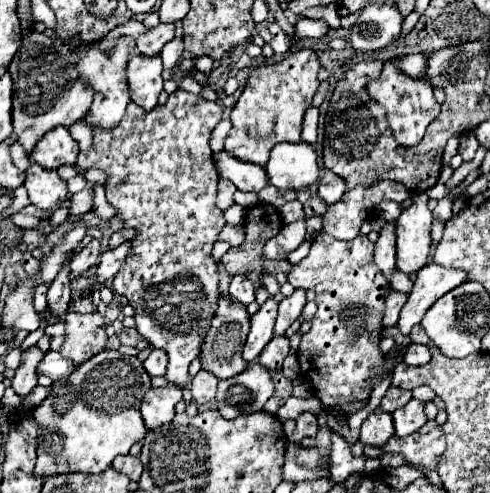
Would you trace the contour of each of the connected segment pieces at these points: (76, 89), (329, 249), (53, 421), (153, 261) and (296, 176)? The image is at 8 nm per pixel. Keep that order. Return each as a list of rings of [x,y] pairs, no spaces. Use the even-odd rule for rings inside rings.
[[[30,32],[22,38],[18,54],[12,58],[8,72],[14,80],[14,94],[12,94],[12,126],[16,140],[24,146],[30,154],[36,142],[56,126],[70,126],[84,118],[92,102],[92,90],[78,80],[78,72],[74,68],[76,54],[72,48],[62,44],[54,48],[54,40],[40,34]]]
[[[320,232],[314,238],[308,256],[288,274],[288,282],[294,288],[314,290],[318,304],[312,328],[302,336],[296,350],[300,372],[310,380],[314,396],[320,398],[326,408],[342,414],[350,414],[350,408],[344,406],[348,400],[366,402],[370,398],[370,370],[384,362],[378,342],[388,282],[384,274],[376,270],[372,252],[374,244],[364,234],[358,234],[350,242],[340,242]]]
[[[112,348],[80,364],[68,378],[56,380],[48,398],[34,408],[38,422],[38,462],[34,472],[40,476],[104,472],[118,454],[128,454],[132,444],[146,436],[140,402],[150,388],[150,376],[142,362]]]
[[[186,90],[172,92],[164,106],[156,106],[150,112],[140,110],[140,106],[130,102],[122,122],[114,130],[94,130],[92,148],[80,152],[76,162],[76,166],[82,168],[104,170],[108,202],[116,208],[116,216],[122,218],[124,226],[138,232],[132,240],[128,260],[114,276],[112,288],[116,294],[126,296],[128,304],[136,310],[136,330],[152,344],[152,348],[162,348],[168,354],[166,378],[180,386],[188,384],[188,366],[200,354],[200,346],[220,298],[218,266],[210,250],[226,222],[222,210],[216,206],[218,172],[208,144],[210,134],[220,120],[222,108],[218,102],[208,102],[200,94],[190,94]]]
[[[276,144],[266,164],[266,176],[276,188],[298,190],[314,184],[318,180],[318,162],[312,144]]]

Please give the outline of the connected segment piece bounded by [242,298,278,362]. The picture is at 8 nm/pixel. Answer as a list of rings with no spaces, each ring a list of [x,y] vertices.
[[[268,298],[260,306],[260,310],[250,316],[250,332],[242,350],[242,356],[246,362],[252,362],[264,350],[264,346],[272,340],[276,310],[278,310],[278,304],[272,298]]]

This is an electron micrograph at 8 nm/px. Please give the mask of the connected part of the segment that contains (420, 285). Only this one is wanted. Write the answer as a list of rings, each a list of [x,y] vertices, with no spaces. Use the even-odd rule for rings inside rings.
[[[434,262],[426,264],[418,274],[412,292],[408,294],[408,300],[400,312],[396,328],[408,336],[412,326],[420,324],[424,312],[448,290],[460,286],[466,282],[464,270],[452,270],[452,268],[440,268]]]

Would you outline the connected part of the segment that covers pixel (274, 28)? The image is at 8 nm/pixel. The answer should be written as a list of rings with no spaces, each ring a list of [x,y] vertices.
[[[276,22],[268,24],[268,30],[272,32],[272,48],[276,54],[286,54],[290,48],[292,48],[292,38],[280,30],[280,26]]]

